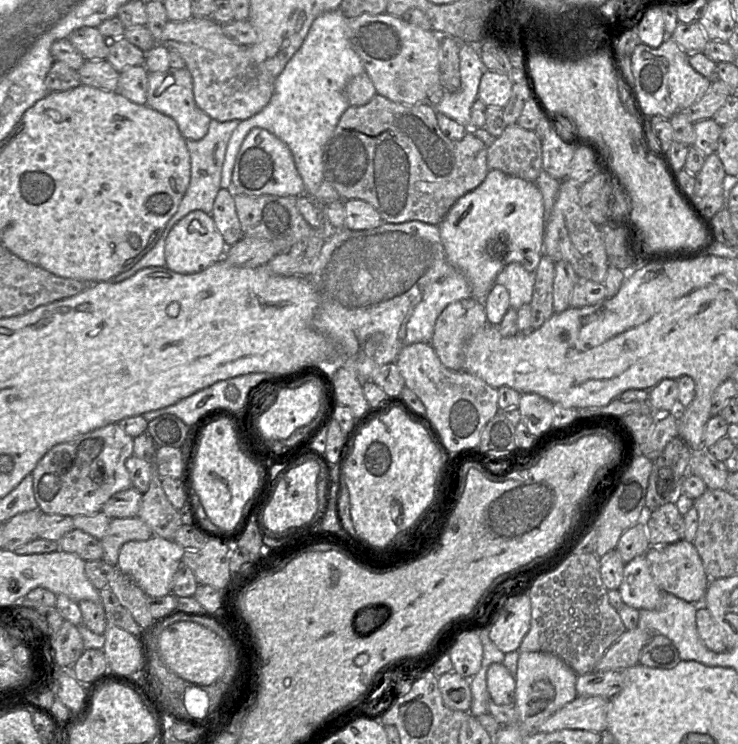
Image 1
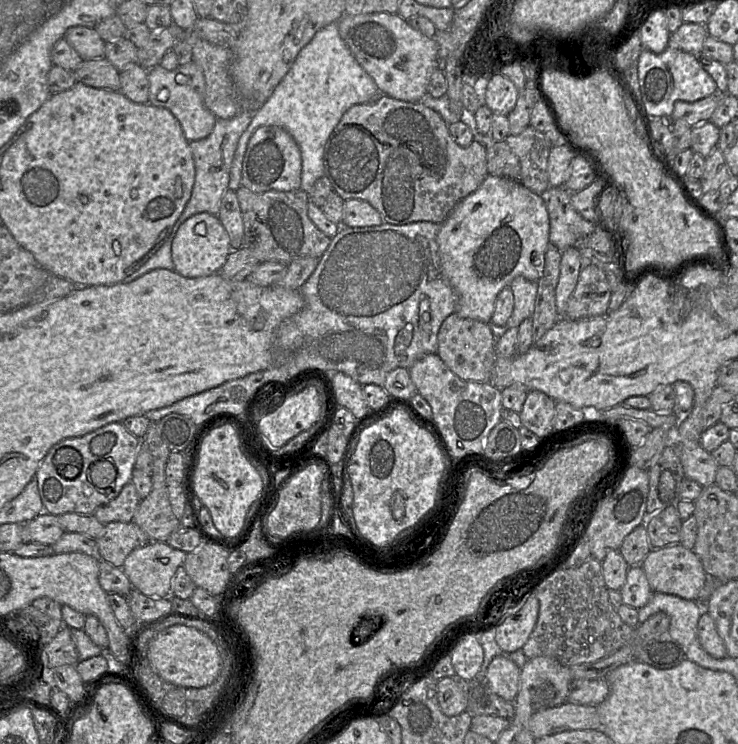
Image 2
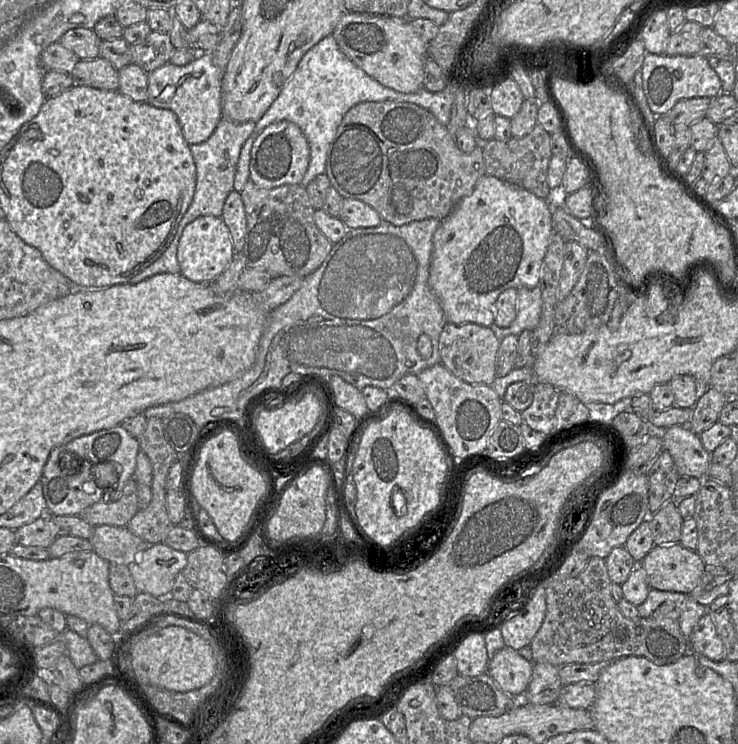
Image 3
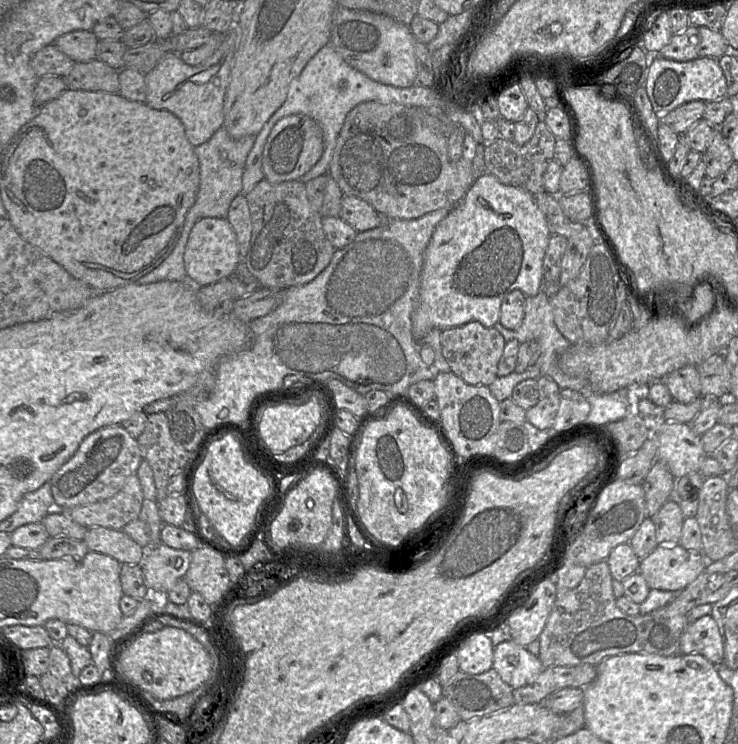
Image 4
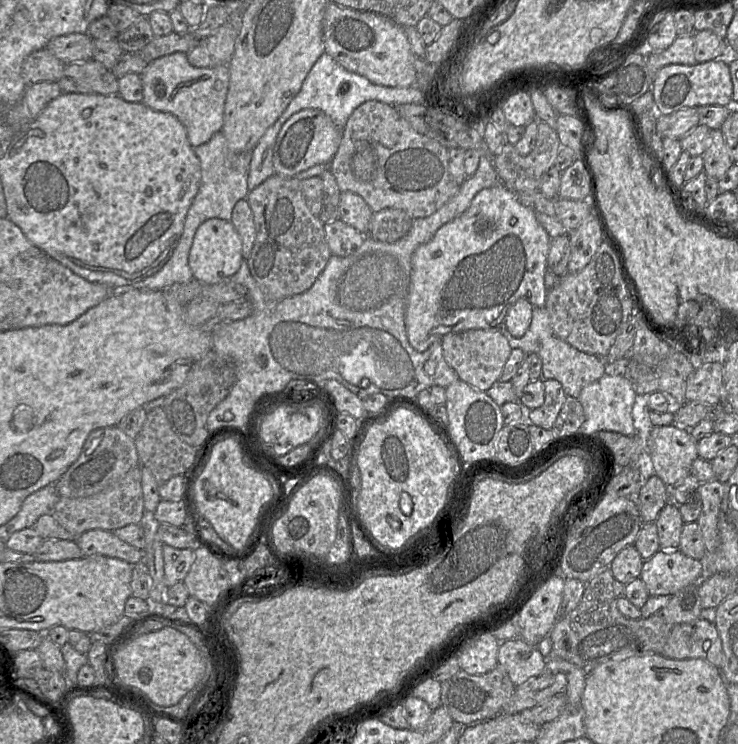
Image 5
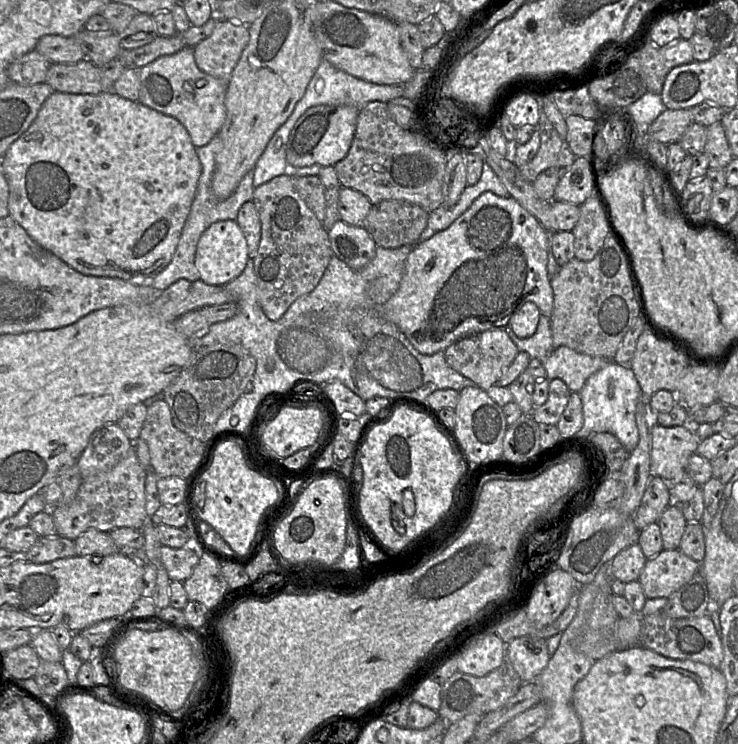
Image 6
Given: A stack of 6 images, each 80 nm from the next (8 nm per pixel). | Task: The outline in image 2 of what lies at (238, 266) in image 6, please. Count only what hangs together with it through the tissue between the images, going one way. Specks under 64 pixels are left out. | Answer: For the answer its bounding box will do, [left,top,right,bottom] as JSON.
[171,212,231,278]

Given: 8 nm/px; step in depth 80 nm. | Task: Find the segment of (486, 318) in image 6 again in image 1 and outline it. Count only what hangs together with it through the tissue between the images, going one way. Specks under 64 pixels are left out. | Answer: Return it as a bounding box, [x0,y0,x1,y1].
[439,169,546,305]

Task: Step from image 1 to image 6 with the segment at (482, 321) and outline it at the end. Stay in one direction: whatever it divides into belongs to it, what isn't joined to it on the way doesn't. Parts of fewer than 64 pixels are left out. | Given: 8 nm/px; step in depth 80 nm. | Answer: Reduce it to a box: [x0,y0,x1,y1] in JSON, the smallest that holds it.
[443,330,519,390]

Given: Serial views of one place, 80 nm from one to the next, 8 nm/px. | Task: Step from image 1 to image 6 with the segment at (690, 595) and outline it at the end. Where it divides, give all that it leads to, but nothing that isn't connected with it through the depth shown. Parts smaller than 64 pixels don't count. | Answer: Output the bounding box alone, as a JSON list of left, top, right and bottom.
[638,549,701,599]

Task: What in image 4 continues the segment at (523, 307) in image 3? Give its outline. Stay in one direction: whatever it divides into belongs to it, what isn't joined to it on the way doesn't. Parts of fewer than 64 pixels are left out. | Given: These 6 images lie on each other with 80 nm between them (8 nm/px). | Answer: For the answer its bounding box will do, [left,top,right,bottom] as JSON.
[493,273,591,393]

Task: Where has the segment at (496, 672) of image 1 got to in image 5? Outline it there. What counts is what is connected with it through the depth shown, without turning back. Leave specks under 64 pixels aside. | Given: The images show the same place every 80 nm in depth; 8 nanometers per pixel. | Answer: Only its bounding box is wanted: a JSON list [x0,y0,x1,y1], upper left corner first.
[497,638,547,686]

